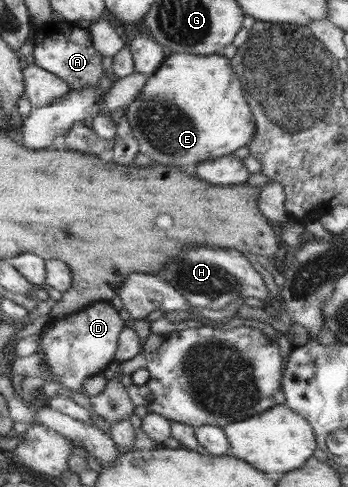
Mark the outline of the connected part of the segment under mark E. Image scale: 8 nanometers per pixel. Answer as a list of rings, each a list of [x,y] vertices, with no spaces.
[[[174,53],[168,54],[168,58],[162,67],[160,67],[146,82],[140,96],[125,109],[126,116],[129,119],[131,128],[133,129],[134,136],[138,139],[140,146],[140,153],[150,156],[156,164],[170,164],[174,166],[186,166],[190,168],[190,176],[194,172],[193,166],[204,162],[204,160],[210,160],[220,158],[220,156],[228,155],[229,153],[242,148],[244,144],[248,144],[254,136],[256,128],[250,108],[246,104],[246,100],[242,98],[242,92],[240,81],[236,80],[237,74],[233,72],[232,66],[229,64],[229,60],[224,58],[222,55],[209,55],[209,56],[193,56],[189,53]]]

